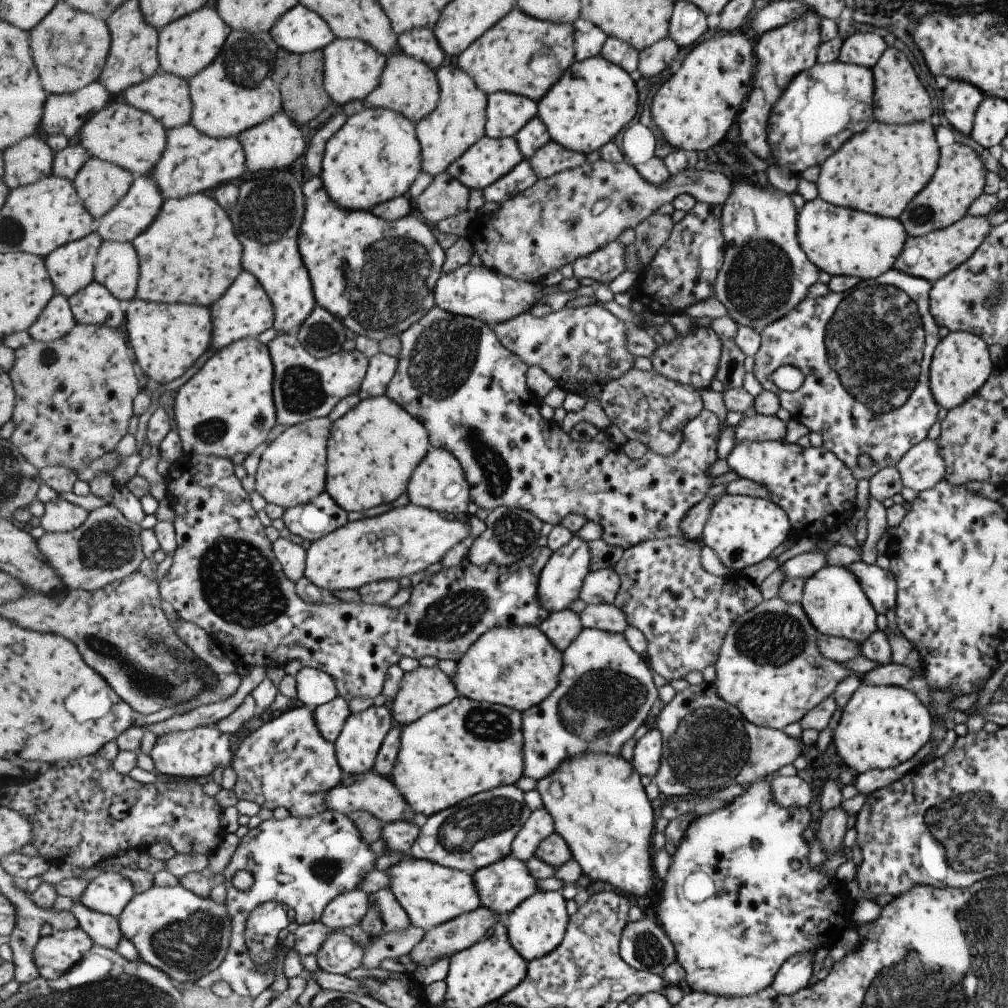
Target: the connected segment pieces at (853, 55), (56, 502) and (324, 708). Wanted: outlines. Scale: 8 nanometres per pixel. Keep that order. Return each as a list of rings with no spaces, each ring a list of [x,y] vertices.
[[[852,34],[845,38],[839,50],[838,60],[871,69],[887,46],[877,34]]]
[[[57,495],[45,503],[40,526],[45,532],[72,532],[78,530],[89,519],[90,512],[64,500]]]
[[[337,696],[331,702],[314,709],[313,712],[321,734],[334,744],[337,743],[337,738],[341,736],[351,714],[349,703],[343,696]]]

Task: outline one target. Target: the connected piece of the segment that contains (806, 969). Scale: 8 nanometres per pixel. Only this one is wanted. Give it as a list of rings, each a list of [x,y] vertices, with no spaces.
[[[795,954],[779,966],[770,988],[776,995],[791,996],[804,988],[812,977],[813,966],[811,954]]]

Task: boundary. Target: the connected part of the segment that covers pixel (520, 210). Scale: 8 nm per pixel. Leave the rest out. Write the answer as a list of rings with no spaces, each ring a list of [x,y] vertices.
[[[657,157],[639,166],[631,166],[627,161],[617,163],[599,159],[551,178],[540,179],[533,187],[502,204],[493,214],[479,212],[470,224],[468,237],[482,263],[490,270],[519,281],[537,283],[551,270],[560,271],[563,266],[573,265],[579,258],[608,246],[609,242],[616,242],[627,228],[636,230],[663,204],[672,204],[681,194],[691,194],[696,202],[723,206],[732,194],[732,182],[719,170],[693,169],[673,175],[664,160]]]

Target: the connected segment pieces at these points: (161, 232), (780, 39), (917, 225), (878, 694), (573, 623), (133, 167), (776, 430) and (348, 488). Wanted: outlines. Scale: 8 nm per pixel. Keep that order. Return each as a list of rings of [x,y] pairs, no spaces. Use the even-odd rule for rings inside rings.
[[[193,194],[187,198],[169,198],[164,202],[165,210],[161,210],[161,218],[157,218],[153,225],[145,230],[133,243],[140,259],[141,282],[139,282],[138,299],[155,302],[187,302],[187,304],[201,304],[212,306],[220,301],[223,294],[231,288],[233,280],[241,274],[241,254],[243,244],[233,234],[233,222],[229,214],[217,204],[215,198],[207,194]],[[211,262],[215,270],[215,284],[211,286]]]
[[[810,9],[799,18],[795,18],[793,22],[787,22],[783,26],[765,32],[755,44],[757,76],[753,78],[752,91],[745,102],[744,110],[741,110],[741,114],[738,115],[737,128],[741,143],[763,161],[769,158],[769,146],[765,142],[765,124],[771,106],[777,102],[781,90],[785,90],[785,86],[791,82],[795,74],[801,73],[801,70],[808,70],[816,64],[817,48],[822,44],[819,24],[820,18]]]
[[[960,143],[939,147],[939,159],[930,182],[909,200],[899,218],[906,235],[922,236],[933,230],[946,228],[966,216],[973,200],[983,193],[986,169],[977,154]]]
[[[860,683],[831,733],[842,768],[848,768],[856,775],[871,769],[895,768],[915,757],[916,752],[930,742],[931,730],[932,715],[909,688]]]
[[[568,609],[551,613],[539,628],[556,644],[556,648],[563,652],[569,649],[584,630],[580,614]]]
[[[112,99],[106,108],[93,116],[78,137],[93,157],[116,163],[136,177],[150,174],[164,157],[169,146],[169,129],[153,114],[140,110],[125,100]]]
[[[749,414],[742,418],[734,427],[734,442],[757,442],[769,440],[784,440],[785,427],[779,418],[759,414]]]
[[[378,396],[361,400],[343,418],[332,424],[333,440],[328,444],[328,483],[326,491],[347,512],[360,512],[390,503],[401,494],[408,493],[407,486],[416,469],[428,457],[432,448],[428,428],[409,414],[389,396]]]

